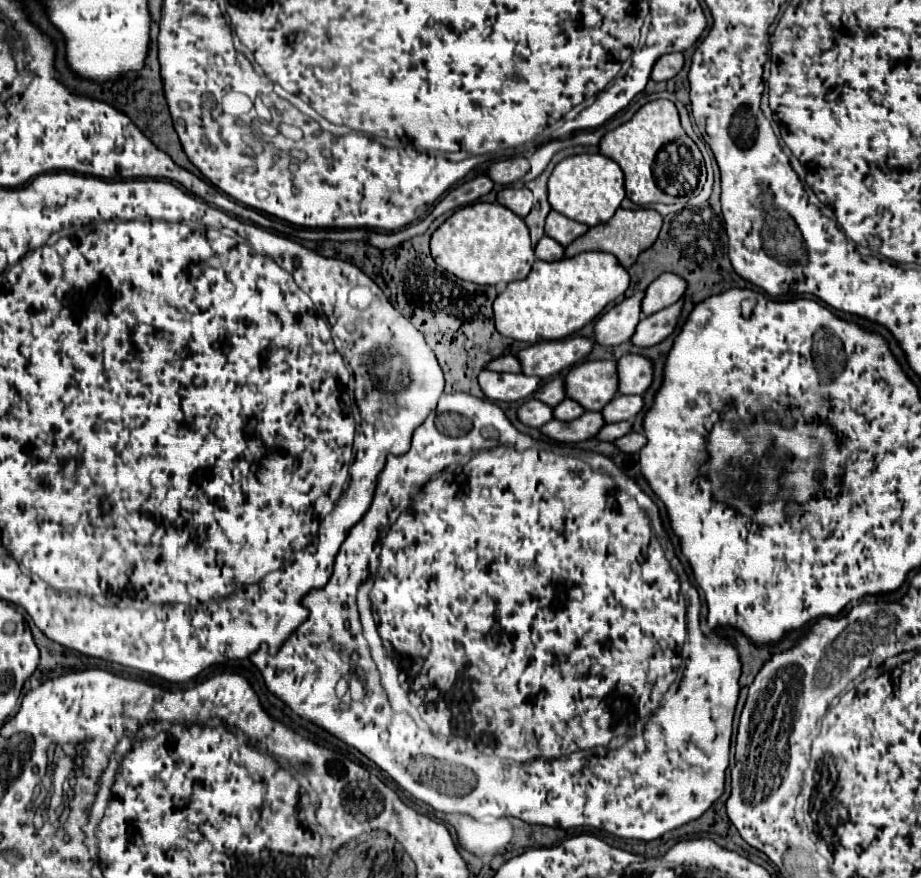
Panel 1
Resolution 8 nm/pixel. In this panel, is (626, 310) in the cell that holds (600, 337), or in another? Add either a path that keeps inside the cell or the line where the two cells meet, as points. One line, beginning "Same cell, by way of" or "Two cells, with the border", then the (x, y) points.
Same cell, by way of (615, 324)

